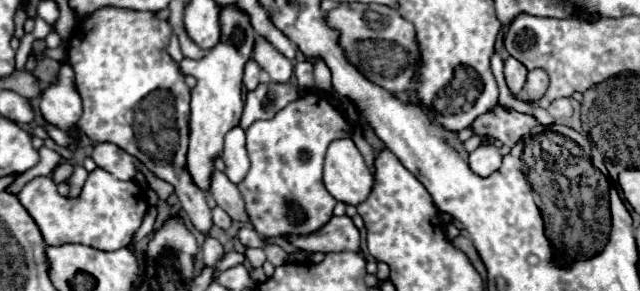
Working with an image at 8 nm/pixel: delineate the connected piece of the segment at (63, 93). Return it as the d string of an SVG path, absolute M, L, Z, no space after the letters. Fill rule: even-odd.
M65 63L59 71L59 81L43 91L39 111L47 123L57 129L71 131L81 117L81 97L75 89L73 69Z

